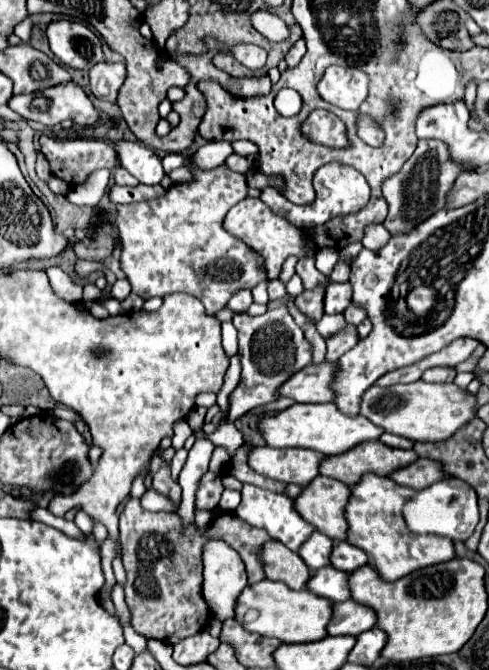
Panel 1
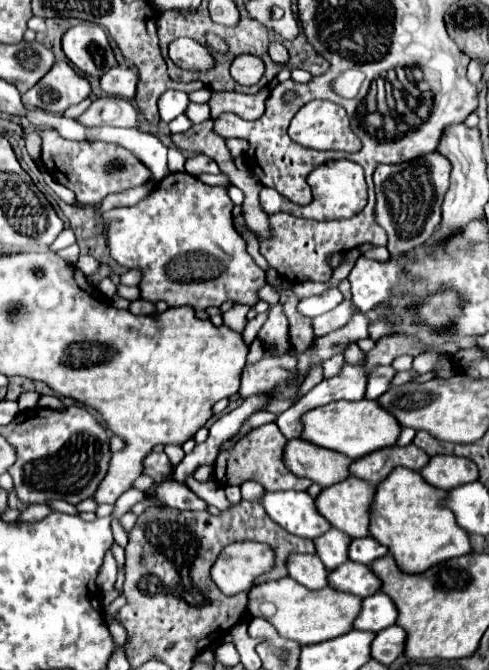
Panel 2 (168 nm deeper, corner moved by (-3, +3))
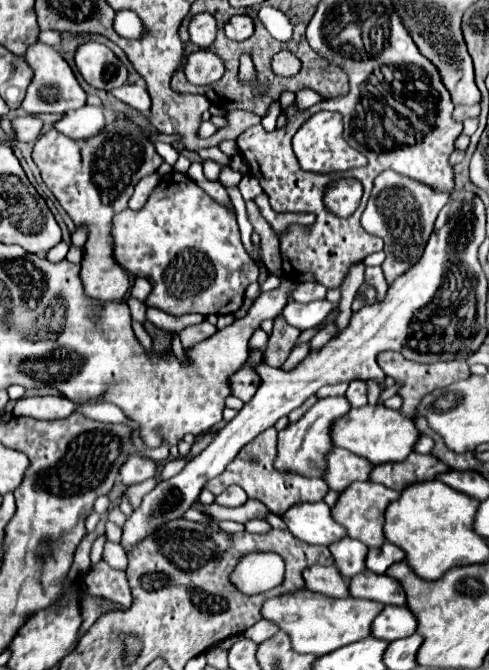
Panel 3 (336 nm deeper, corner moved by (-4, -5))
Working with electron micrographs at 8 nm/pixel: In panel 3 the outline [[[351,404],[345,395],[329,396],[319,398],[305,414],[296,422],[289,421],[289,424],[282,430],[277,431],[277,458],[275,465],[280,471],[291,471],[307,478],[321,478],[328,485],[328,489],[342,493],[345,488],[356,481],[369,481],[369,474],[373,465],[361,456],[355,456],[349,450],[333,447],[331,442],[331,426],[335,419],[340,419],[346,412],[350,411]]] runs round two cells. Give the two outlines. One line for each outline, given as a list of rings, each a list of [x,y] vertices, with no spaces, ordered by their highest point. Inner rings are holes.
[[[345,395],[329,396],[319,398],[305,414],[296,422],[289,421],[289,424],[282,430],[277,431],[277,458],[275,465],[280,471],[291,471],[307,478],[321,478],[326,471],[326,457],[331,452],[333,444],[331,442],[331,426],[335,419],[340,419],[346,412],[350,411],[351,404]]]
[[[333,447],[326,457],[326,471],[321,479],[328,489],[342,493],[356,481],[369,481],[373,465],[361,456],[355,456],[349,450]]]

